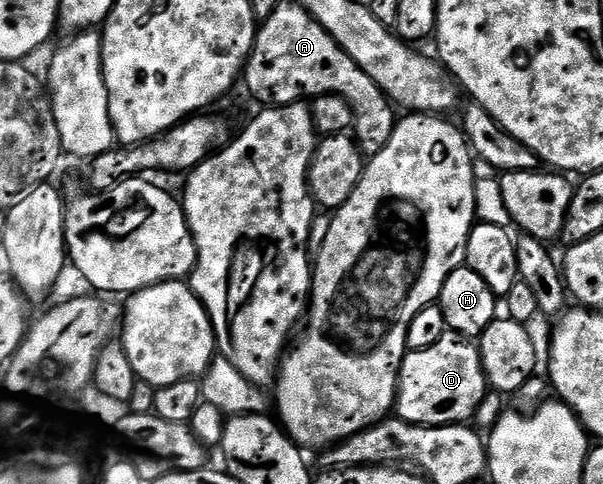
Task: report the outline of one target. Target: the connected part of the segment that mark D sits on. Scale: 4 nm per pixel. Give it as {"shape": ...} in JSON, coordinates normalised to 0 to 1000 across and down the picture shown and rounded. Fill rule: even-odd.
{"shape":[[[743,684],[716,717],[675,727],[660,777],[657,853],[685,878],[758,878],[791,855],[809,810],[799,731],[784,702]]]}

